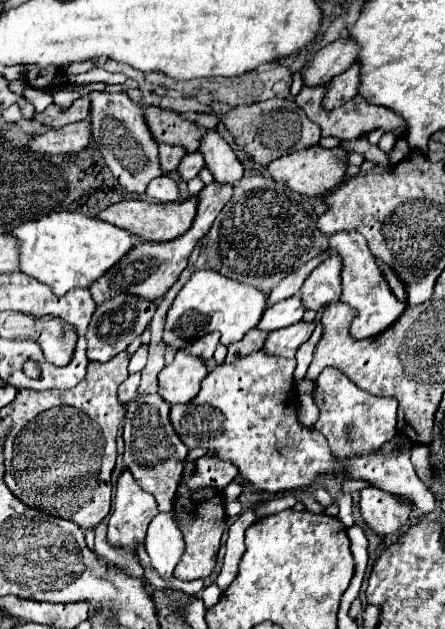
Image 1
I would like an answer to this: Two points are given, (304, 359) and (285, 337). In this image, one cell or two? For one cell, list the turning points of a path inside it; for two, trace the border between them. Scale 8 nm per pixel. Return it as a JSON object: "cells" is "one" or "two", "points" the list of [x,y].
{"cells":"two","points":[[295,358],[298,348],[301,348],[308,341],[308,338],[310,338],[310,336],[312,335],[312,332],[315,328],[315,323]]}

